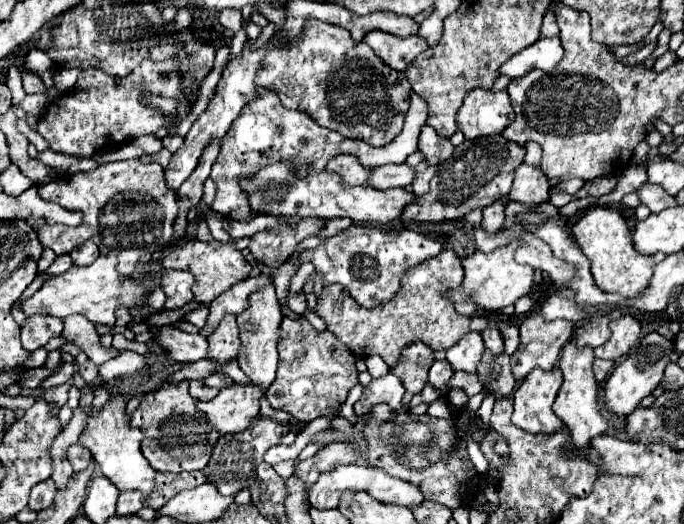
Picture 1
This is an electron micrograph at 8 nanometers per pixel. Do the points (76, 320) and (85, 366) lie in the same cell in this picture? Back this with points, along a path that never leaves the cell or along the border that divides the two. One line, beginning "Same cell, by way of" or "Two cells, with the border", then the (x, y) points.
Two cells, with the border (65, 344), (75, 344), (79, 349), (81, 349), (81, 351), (83, 351), (83, 353), (87, 354), (87, 357), (95, 365), (98, 366)

